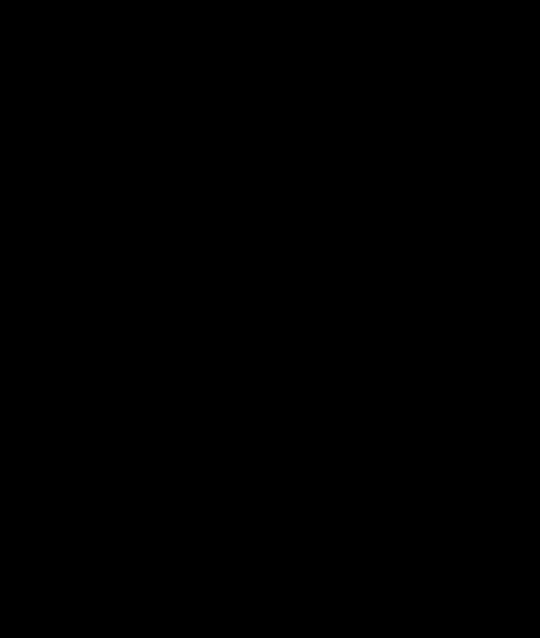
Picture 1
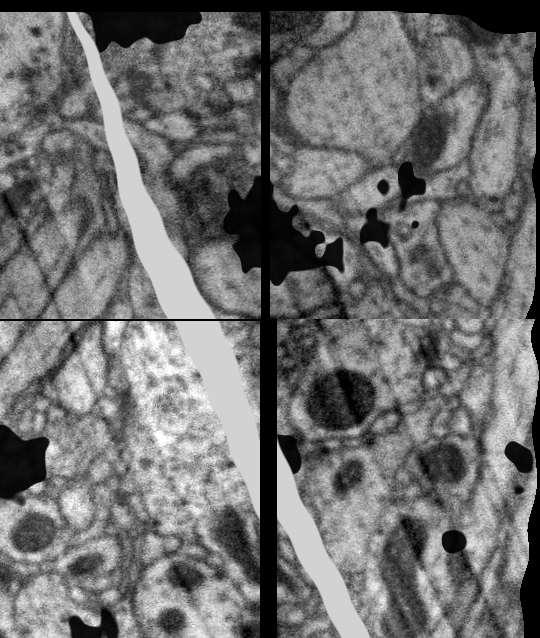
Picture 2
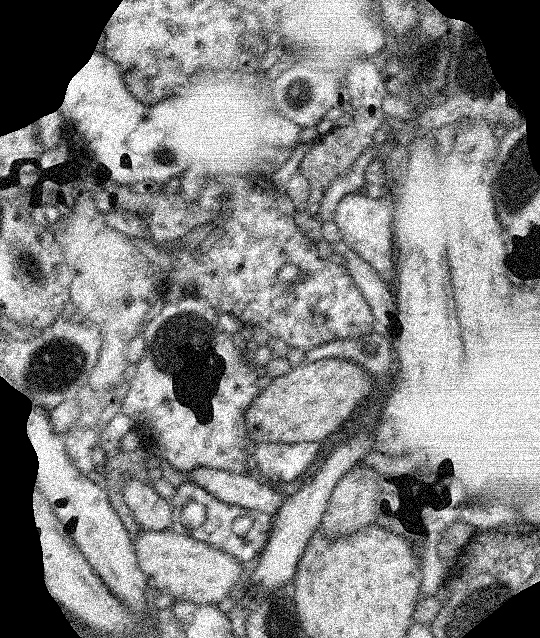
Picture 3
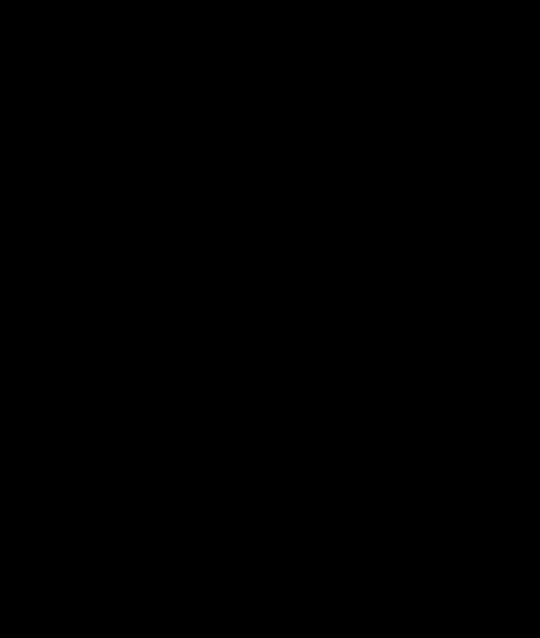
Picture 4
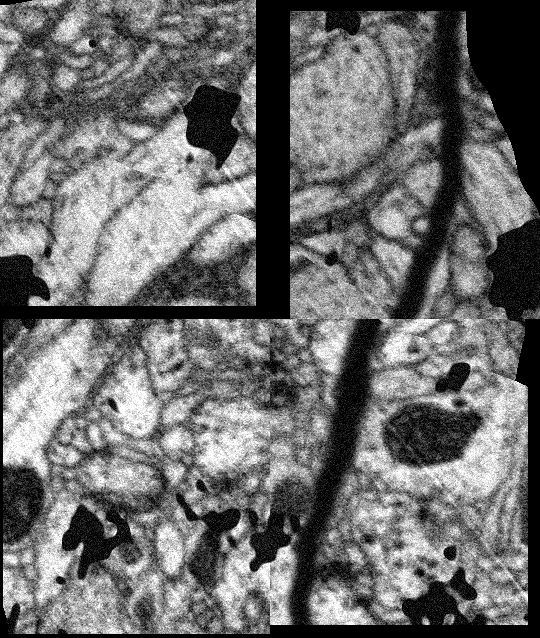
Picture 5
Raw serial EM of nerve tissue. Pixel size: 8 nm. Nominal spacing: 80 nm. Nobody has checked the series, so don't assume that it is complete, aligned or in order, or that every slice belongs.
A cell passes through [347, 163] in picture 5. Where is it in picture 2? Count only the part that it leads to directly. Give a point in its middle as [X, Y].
[362, 96]

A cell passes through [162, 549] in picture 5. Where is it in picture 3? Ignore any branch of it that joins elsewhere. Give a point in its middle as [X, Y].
[277, 131]

